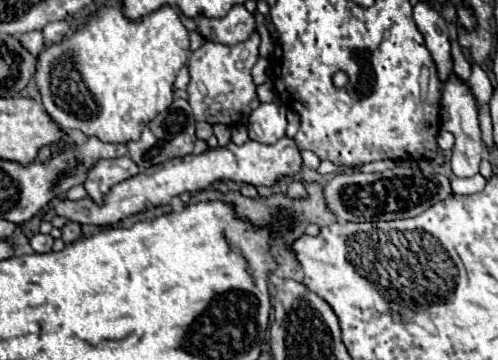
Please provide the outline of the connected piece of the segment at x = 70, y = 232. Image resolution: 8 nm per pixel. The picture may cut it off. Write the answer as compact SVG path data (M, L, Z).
M66 222L66 226L62 228L62 240L64 242L74 242L74 240L78 240L82 236L82 230L80 230L80 224L76 224L76 222Z

